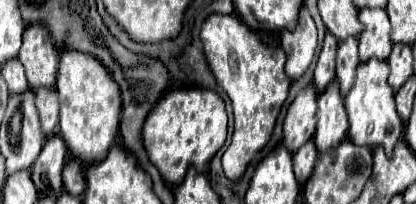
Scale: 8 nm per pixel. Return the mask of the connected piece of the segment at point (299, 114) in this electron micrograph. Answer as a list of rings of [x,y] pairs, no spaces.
[[[314,86],[304,88],[288,108],[284,120],[284,140],[282,144],[288,152],[296,152],[302,144],[306,144],[316,130],[316,90]]]

